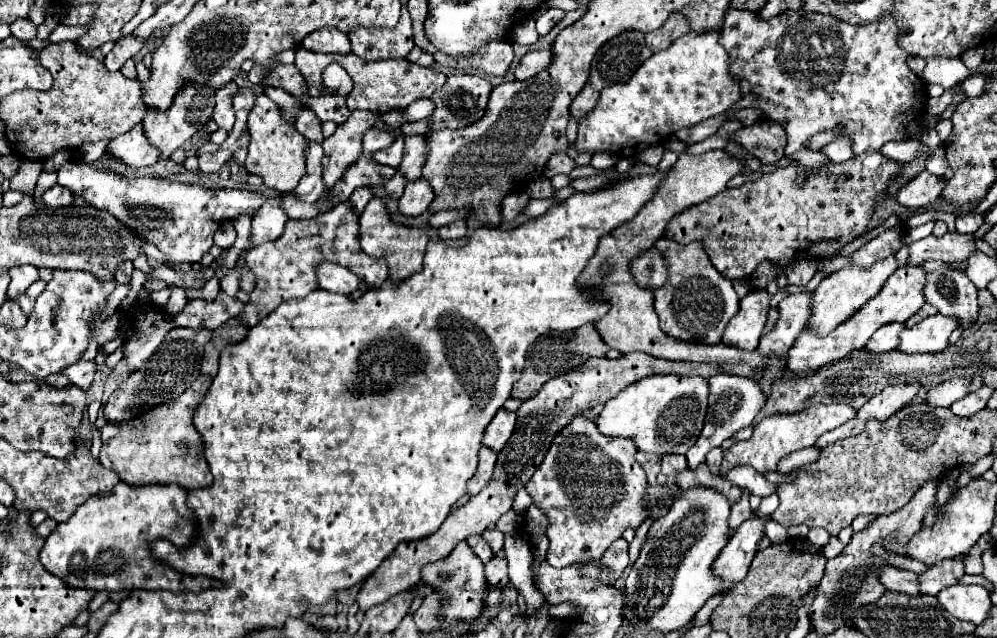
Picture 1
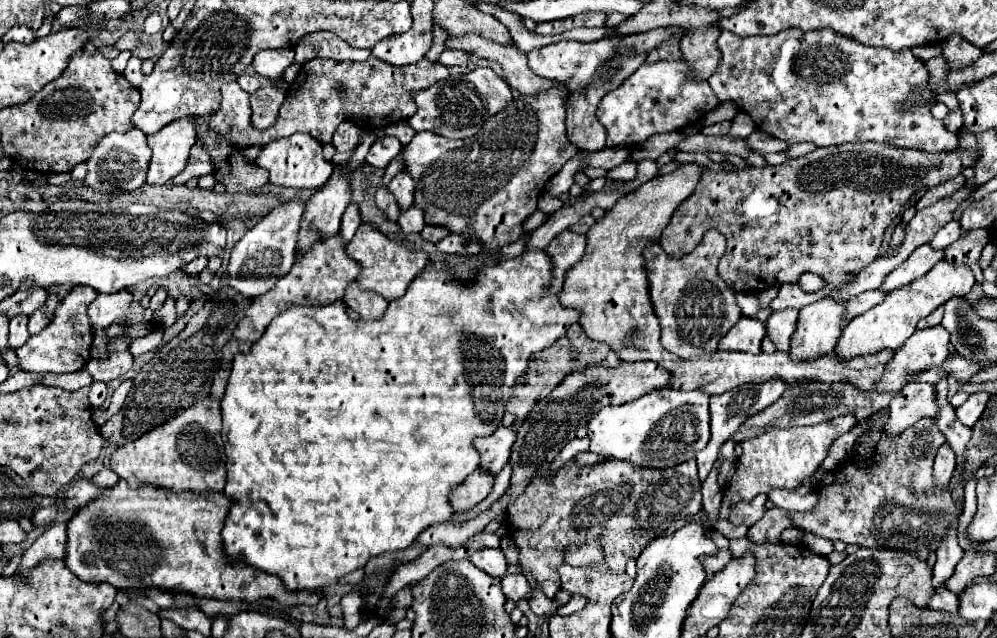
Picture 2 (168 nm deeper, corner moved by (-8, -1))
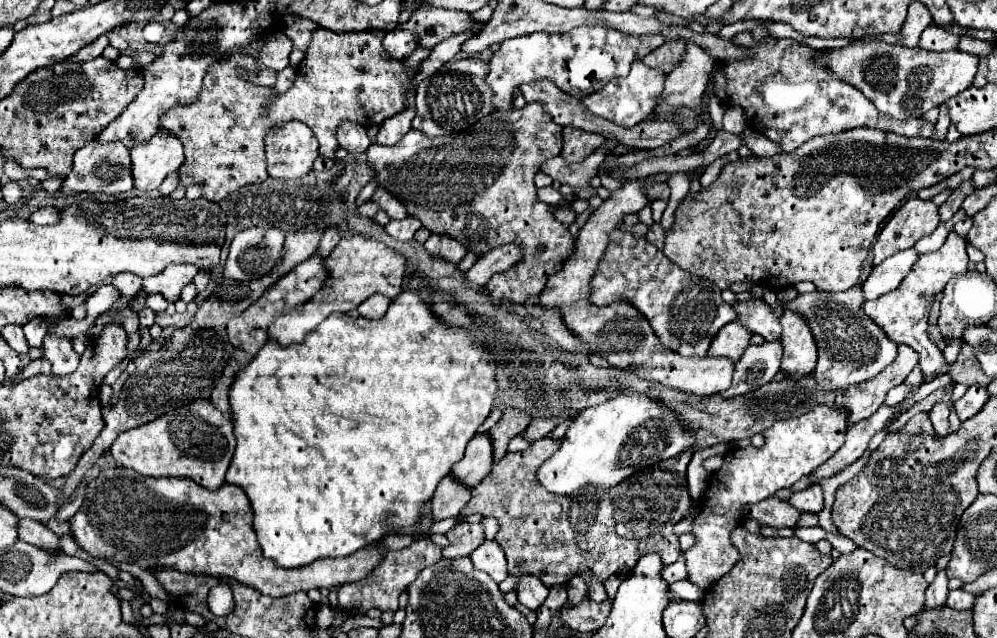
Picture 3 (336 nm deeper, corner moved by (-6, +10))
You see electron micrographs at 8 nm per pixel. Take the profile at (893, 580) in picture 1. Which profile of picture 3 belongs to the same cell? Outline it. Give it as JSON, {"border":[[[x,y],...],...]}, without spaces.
{"border":[[[964,589],[950,591],[948,599],[946,599],[946,605],[952,607],[952,609],[970,609],[974,605],[974,595],[966,593]]]}

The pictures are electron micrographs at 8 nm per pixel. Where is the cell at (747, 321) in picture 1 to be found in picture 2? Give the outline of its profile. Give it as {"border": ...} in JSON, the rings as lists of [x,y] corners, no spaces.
{"border":[[[742,316],[736,328],[728,330],[728,336],[720,340],[720,350],[724,352],[748,352],[760,354],[760,342],[764,338],[764,322]]]}

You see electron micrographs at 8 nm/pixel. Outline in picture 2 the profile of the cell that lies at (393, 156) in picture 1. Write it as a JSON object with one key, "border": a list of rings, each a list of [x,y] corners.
{"border":[[[384,136],[384,140],[376,140],[366,156],[366,162],[374,168],[386,168],[392,158],[396,158],[402,150],[402,144],[394,136]]]}

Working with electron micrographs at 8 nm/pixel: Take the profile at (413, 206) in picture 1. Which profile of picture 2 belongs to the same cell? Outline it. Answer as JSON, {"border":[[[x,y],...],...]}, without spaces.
{"border":[[[412,206],[408,212],[402,212],[398,218],[398,226],[402,230],[402,234],[414,234],[414,232],[422,232],[422,228],[426,226],[424,222],[424,212],[418,210],[416,206]]]}

